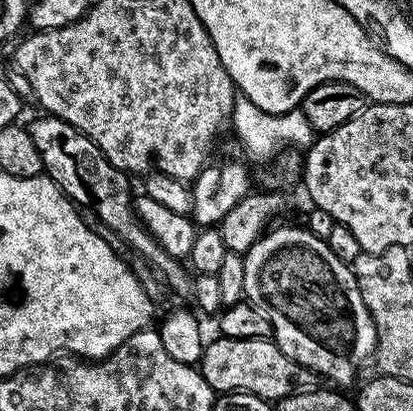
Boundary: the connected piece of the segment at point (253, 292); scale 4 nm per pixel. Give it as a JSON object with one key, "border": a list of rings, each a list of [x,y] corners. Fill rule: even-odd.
{"border":[[[300,226],[300,228],[278,228],[272,227],[263,233],[257,242],[253,242],[251,249],[243,256],[244,262],[244,288],[243,295],[255,308],[265,314],[265,318],[269,318],[271,323],[271,336],[276,344],[285,354],[289,354],[289,358],[293,358],[301,366],[305,366],[309,371],[315,373],[320,378],[332,380],[330,383],[335,386],[343,386],[339,384],[351,384],[355,380],[355,375],[359,372],[359,367],[363,363],[370,361],[375,354],[375,327],[371,315],[367,313],[365,302],[361,298],[361,290],[355,281],[355,273],[352,265],[346,260],[337,258],[337,254],[333,254],[333,250],[329,250],[326,239],[324,237],[313,234],[310,228]]]}

